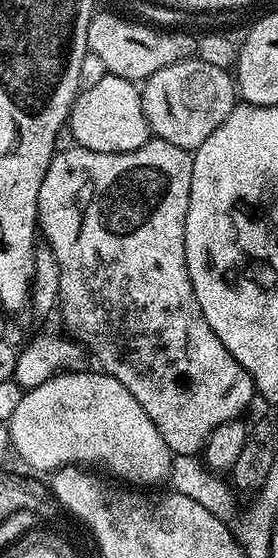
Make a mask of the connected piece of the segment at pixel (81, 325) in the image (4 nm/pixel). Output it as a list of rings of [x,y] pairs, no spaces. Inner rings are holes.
[[[152,137],[141,148],[133,152],[93,152],[84,146],[68,146],[60,149],[51,158],[49,168],[45,172],[45,180],[41,180],[41,192],[37,196],[39,209],[39,230],[42,241],[51,249],[57,260],[59,269],[59,305],[57,314],[63,317],[63,326],[68,335],[74,336],[93,359],[100,371],[125,384],[133,400],[145,408],[145,415],[153,422],[161,434],[165,444],[173,455],[198,455],[204,449],[207,438],[221,424],[238,419],[256,397],[255,381],[237,364],[237,360],[221,344],[221,340],[209,328],[205,320],[205,312],[201,312],[201,304],[197,304],[197,292],[193,292],[193,284],[189,280],[189,268],[185,260],[185,216],[189,212],[189,192],[191,191],[191,173],[193,172],[193,154],[190,150],[177,148],[177,144],[169,144],[165,140]]]

